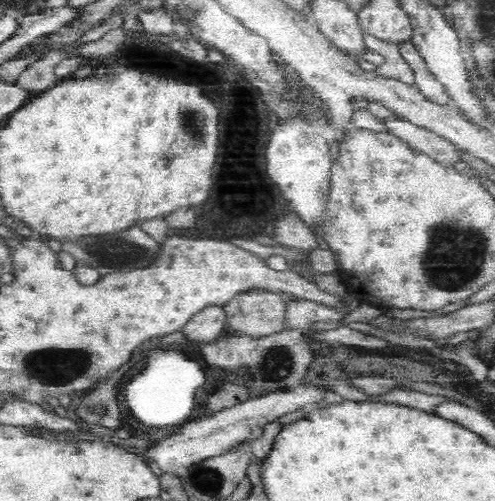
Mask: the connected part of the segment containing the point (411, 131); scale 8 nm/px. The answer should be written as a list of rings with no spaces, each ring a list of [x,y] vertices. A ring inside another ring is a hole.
[[[398,116],[384,117],[377,119],[386,133],[405,141],[420,153],[425,153],[440,163],[456,166],[460,161],[461,150],[455,149],[443,139],[436,137],[433,133],[418,128]]]

